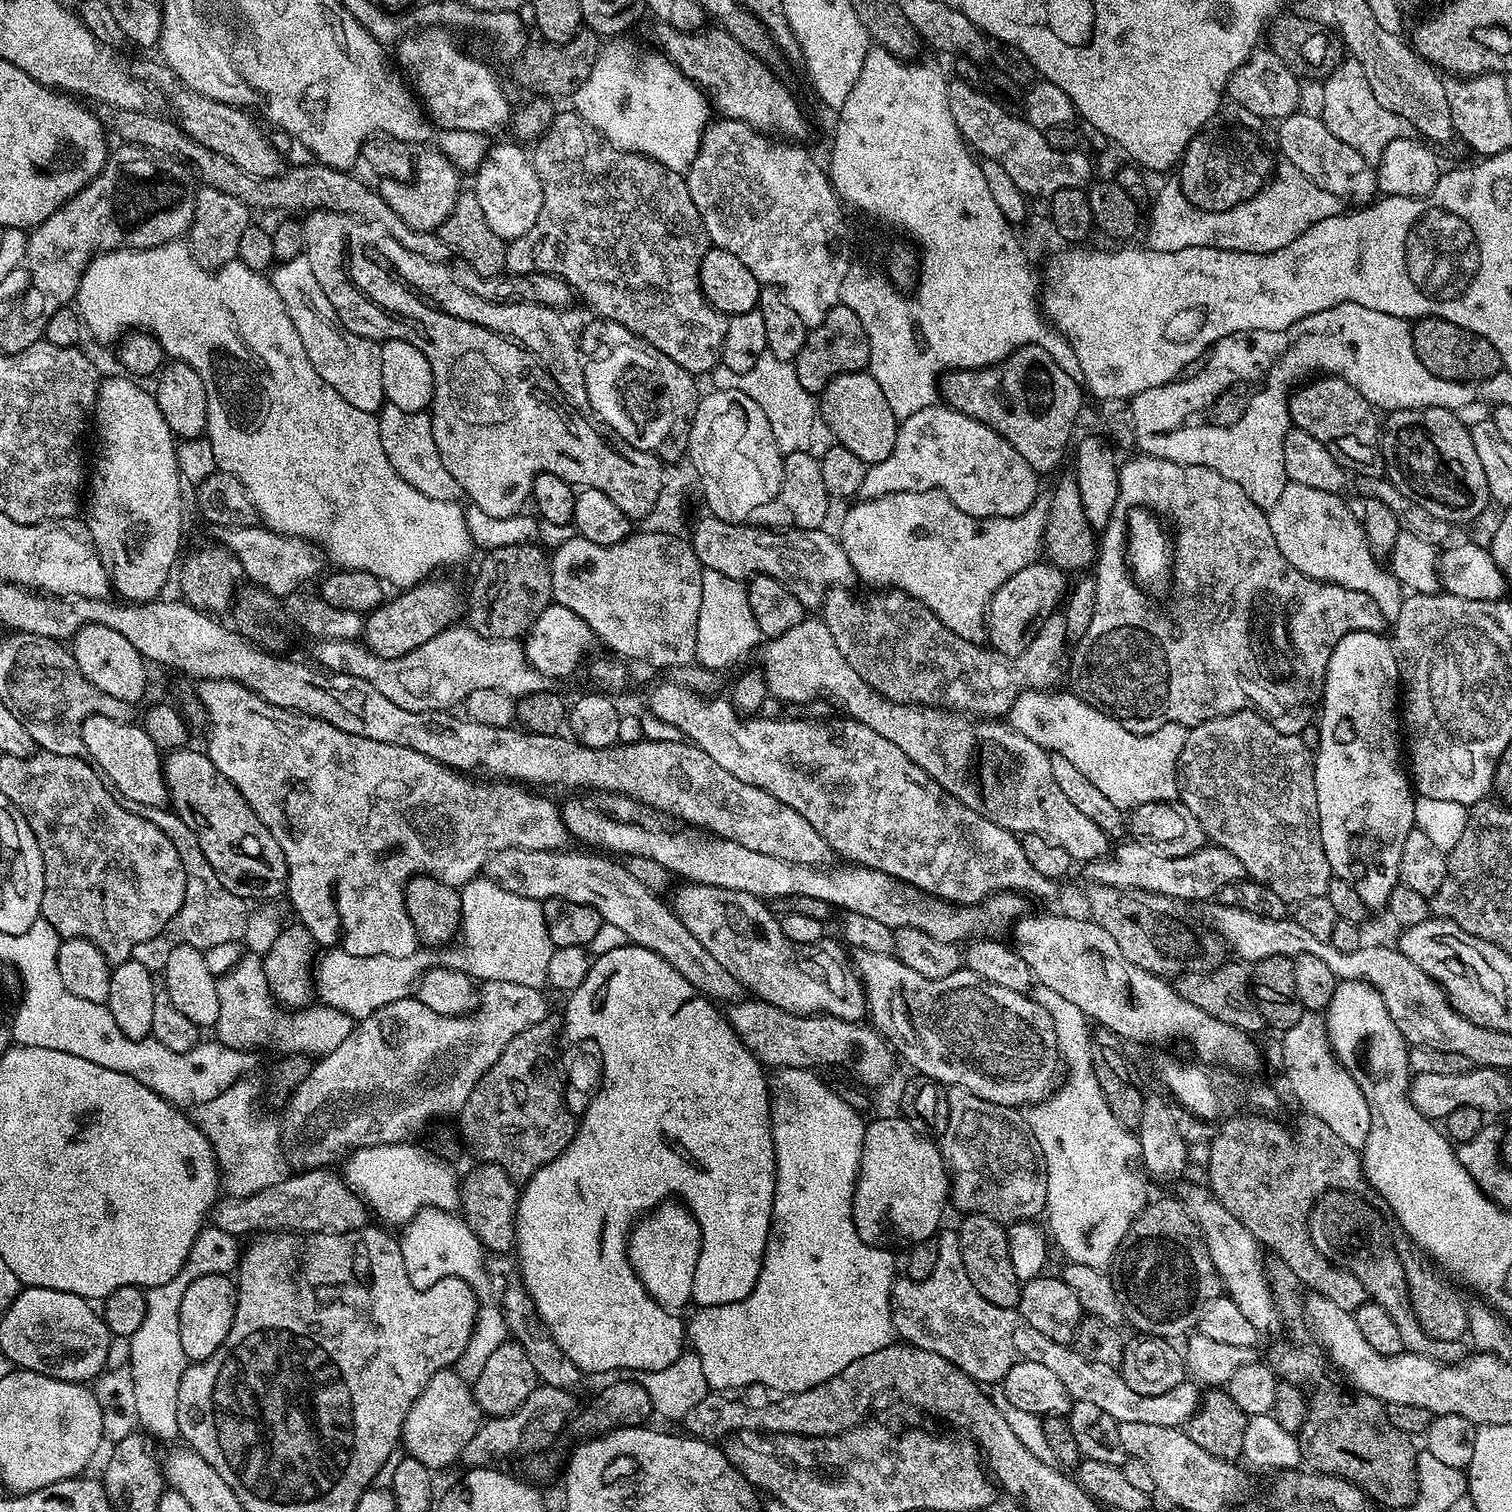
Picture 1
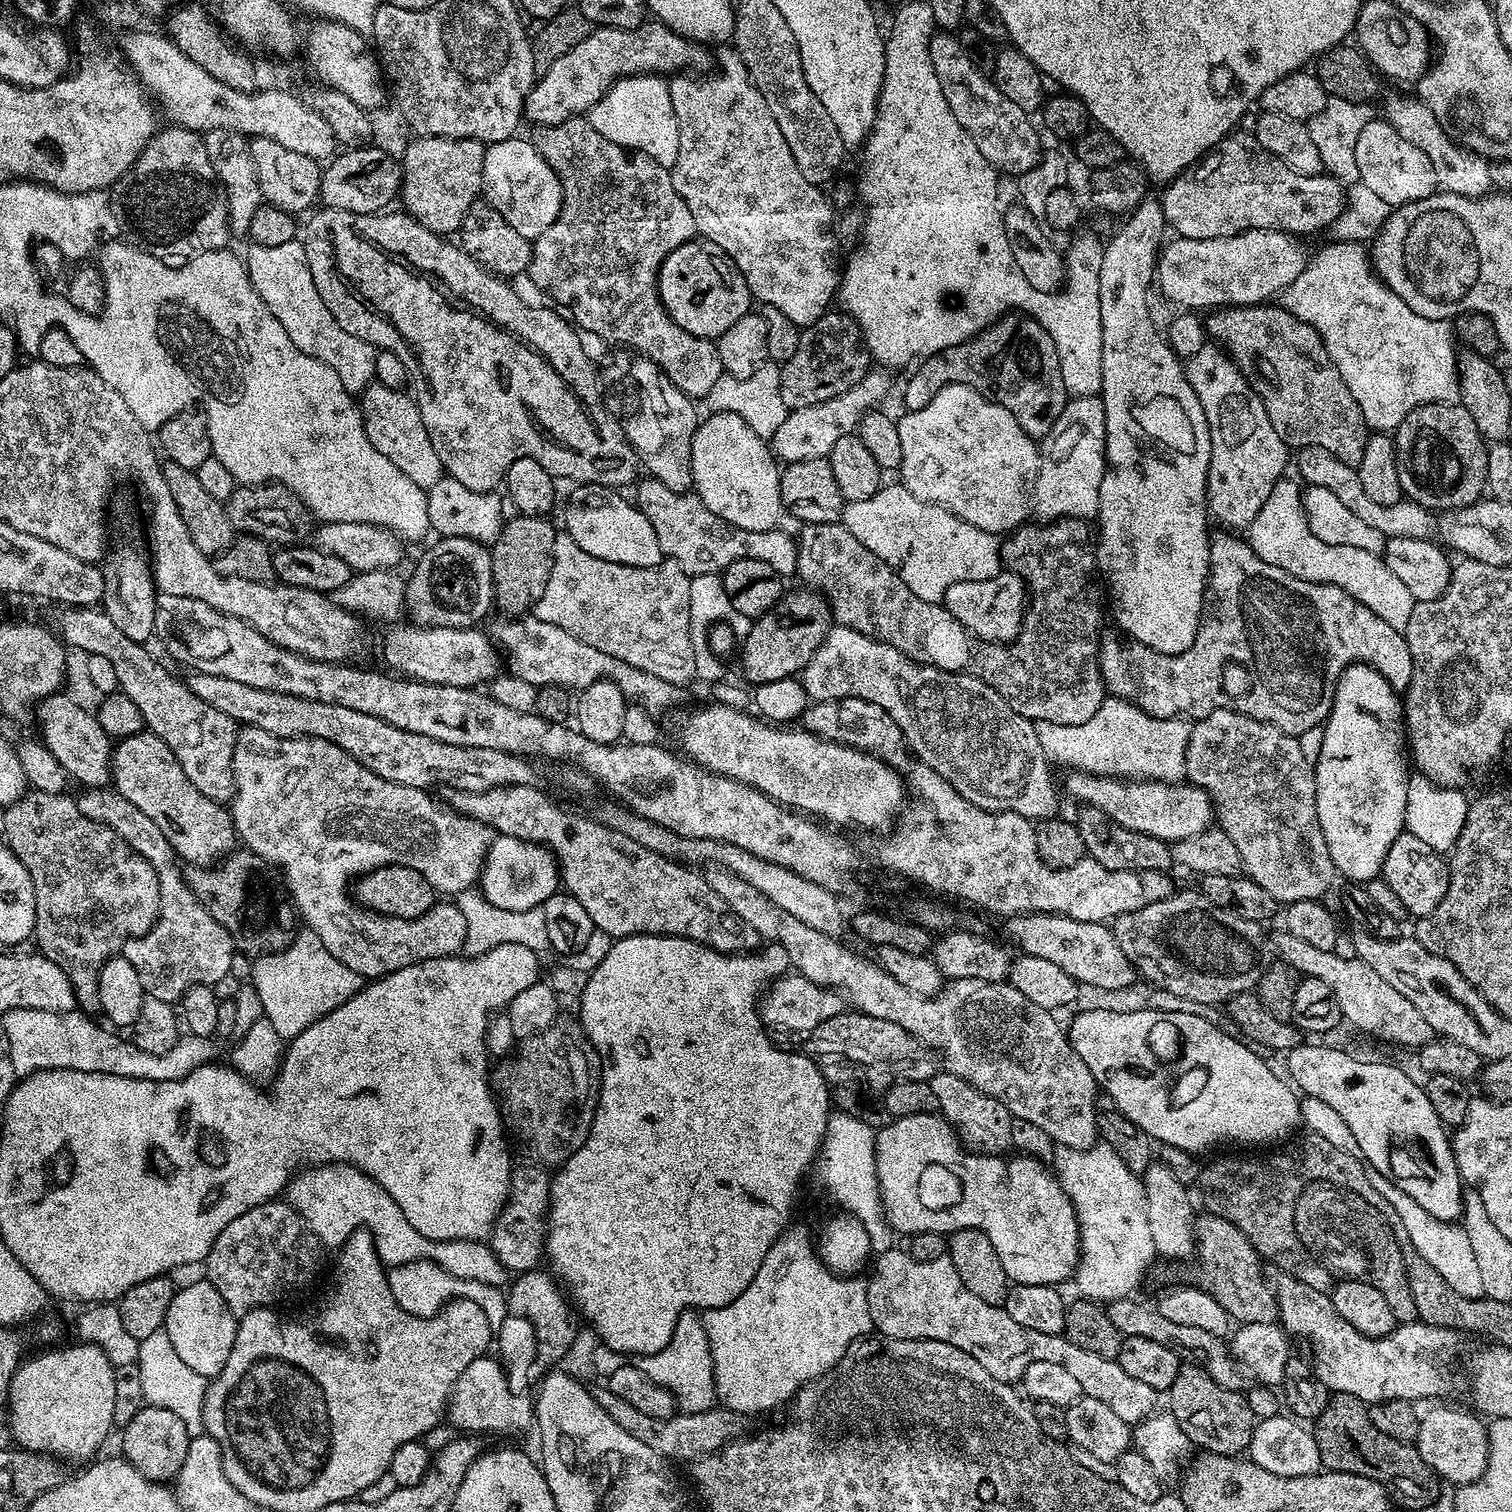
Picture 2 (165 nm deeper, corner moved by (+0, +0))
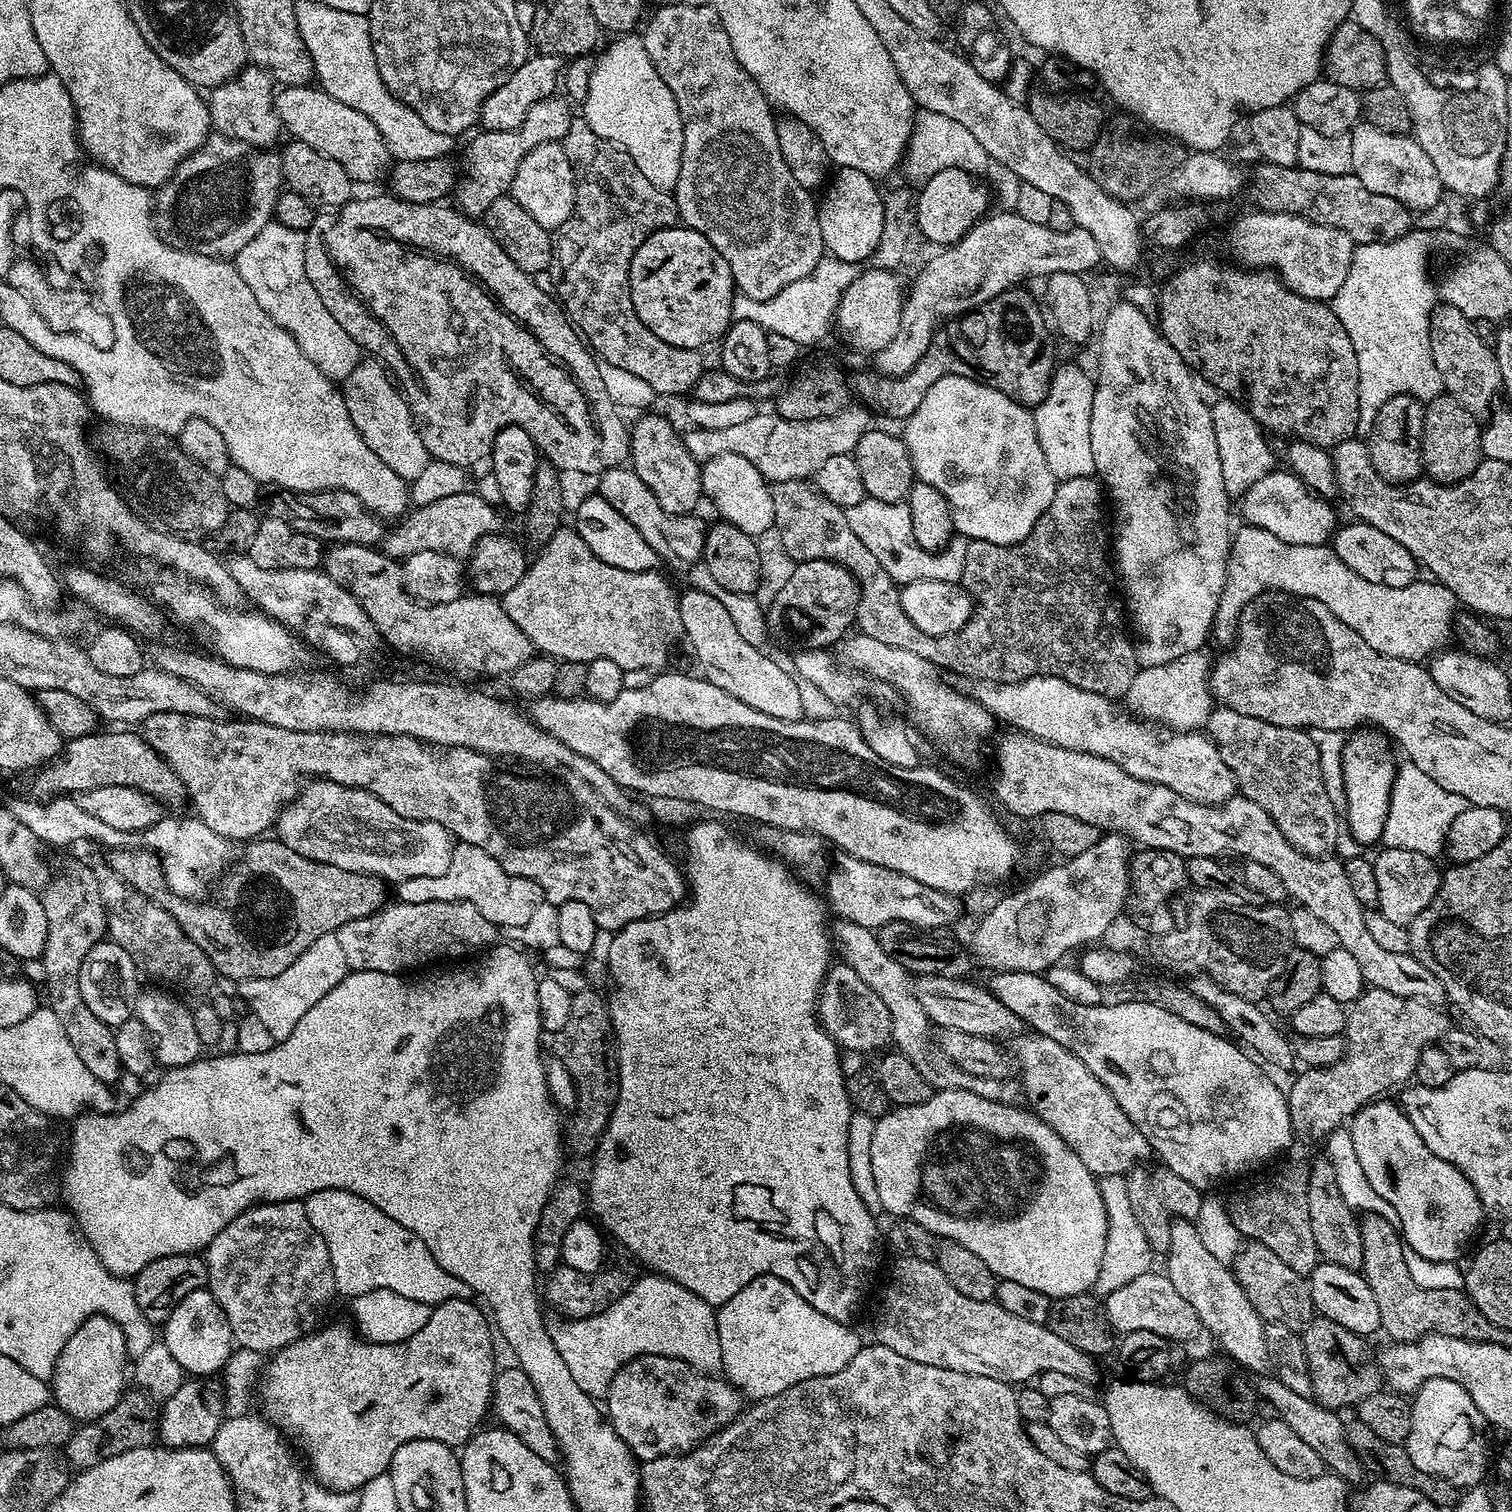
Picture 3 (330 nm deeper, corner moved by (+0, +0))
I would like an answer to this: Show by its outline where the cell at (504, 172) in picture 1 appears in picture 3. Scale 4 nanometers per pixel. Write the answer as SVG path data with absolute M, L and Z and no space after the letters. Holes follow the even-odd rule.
M563 143L534 146L534 150L522 158L522 166L518 166L518 174L514 174L510 194L518 206L538 222L538 226L549 230L561 228L570 218L576 201L576 175L570 166L570 158L566 158Z

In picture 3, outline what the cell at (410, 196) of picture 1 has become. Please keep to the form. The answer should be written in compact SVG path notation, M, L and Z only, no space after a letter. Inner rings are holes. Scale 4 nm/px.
M588 56L569 59L562 73L562 84L565 89L568 87L569 97L553 94L534 102L524 121L514 130L477 131L477 136L464 148L464 173L459 173L454 189L459 211L473 218L483 217L490 202L509 195L514 174L518 174L518 166L522 166L522 158L526 158L534 146L563 141L574 119L572 100L582 102L588 93L588 75L592 73L592 65L593 61Z

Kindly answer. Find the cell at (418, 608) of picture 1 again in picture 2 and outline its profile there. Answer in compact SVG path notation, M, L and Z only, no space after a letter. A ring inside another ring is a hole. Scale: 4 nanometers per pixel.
M445 536L435 541L437 544L432 544L420 556L420 561L416 564L416 569L412 572L412 577L409 575L406 580L406 612L410 617L411 623L419 624L421 628L474 628L481 622L480 619L487 614L488 611L493 611L494 601L492 599L492 553L485 545L478 543L470 538L458 538L457 536Z

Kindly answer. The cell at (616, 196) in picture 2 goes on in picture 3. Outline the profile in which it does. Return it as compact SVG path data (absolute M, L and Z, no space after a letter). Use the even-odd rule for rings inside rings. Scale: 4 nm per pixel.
M583 118L573 119L562 143L576 175L576 201L570 218L555 229L552 241L551 271L556 272L554 292L560 307L603 363L630 370L634 378L649 384L653 393L691 393L706 371L705 353L662 342L638 318L630 298L630 262L650 234L677 223L675 195L654 186L624 148L594 134Z

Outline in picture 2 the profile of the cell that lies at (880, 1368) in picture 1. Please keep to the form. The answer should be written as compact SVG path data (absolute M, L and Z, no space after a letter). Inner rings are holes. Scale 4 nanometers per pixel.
M607 1386L595 1389L594 1395L598 1406L602 1410L606 1410L606 1414L610 1414L610 1418L614 1418L614 1422L618 1422L618 1426L622 1426L622 1430L626 1430L626 1434L638 1438L638 1442L650 1446L650 1450L664 1456L669 1462L677 1462L676 1460L695 1462L705 1452L717 1452L723 1448L729 1440L733 1439L735 1433L732 1431L736 1428L737 1417L720 1406L710 1409L709 1412L673 1414L667 1420L659 1420L650 1418L650 1414L642 1414L638 1410L634 1410L634 1406L630 1406L630 1402L626 1402L618 1394L611 1392Z

